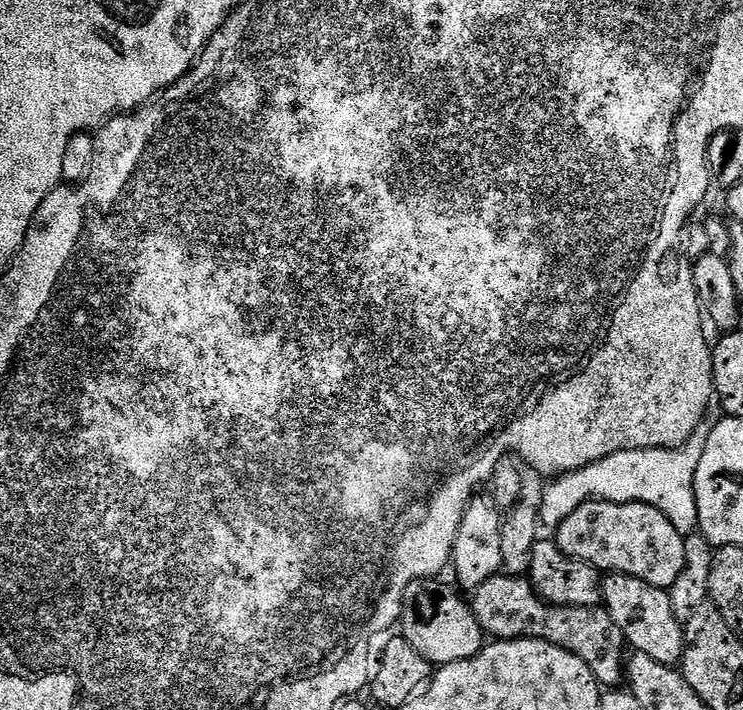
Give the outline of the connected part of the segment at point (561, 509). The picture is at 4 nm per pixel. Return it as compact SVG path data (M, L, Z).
M703 422L696 427L696 433L678 448L626 450L602 458L596 464L596 468L588 468L588 472L575 472L574 474L555 477L544 489L539 508L539 523L545 529L548 527L548 530L554 530L574 510L578 510L578 506L582 506L588 500L642 502L662 510L662 514L666 514L666 518L670 518L670 522L674 522L674 526L679 532L685 534L695 533L700 523L698 506L696 505L696 471L698 470L698 462L702 462L702 454L706 450L706 442L712 429L713 425L711 423Z

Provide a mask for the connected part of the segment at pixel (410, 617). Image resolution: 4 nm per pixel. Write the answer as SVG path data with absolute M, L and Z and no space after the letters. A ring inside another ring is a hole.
M436 578L415 580L404 595L404 608L400 611L399 631L406 642L422 654L433 666L443 666L469 660L479 654L486 643L486 633L475 620L471 603L459 596L455 587L447 588Z

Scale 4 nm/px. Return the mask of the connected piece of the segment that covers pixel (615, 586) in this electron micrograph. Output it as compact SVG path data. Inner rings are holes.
M612 574L603 581L602 604L635 651L654 658L654 662L659 664L679 665L684 657L684 629L681 620L674 614L665 589L650 586L633 576Z

